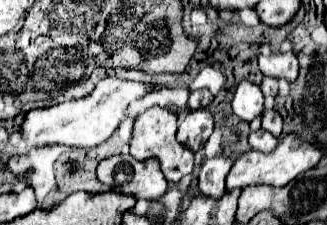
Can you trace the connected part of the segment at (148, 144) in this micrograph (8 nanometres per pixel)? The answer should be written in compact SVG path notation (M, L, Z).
M153 106L137 116L135 128L133 128L133 140L131 140L131 156L137 160L157 158L167 182L173 182L173 184L179 182L185 174L189 174L193 170L193 152L189 152L189 148L177 144L175 132L177 132L177 116L167 108Z

